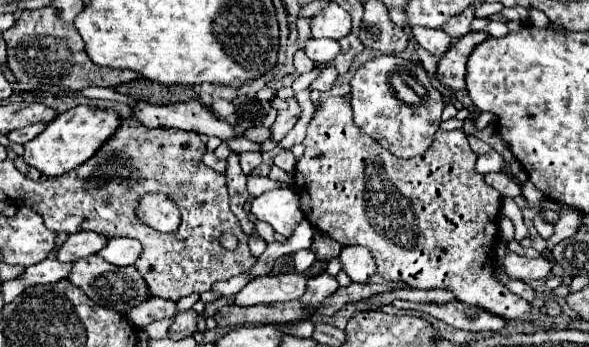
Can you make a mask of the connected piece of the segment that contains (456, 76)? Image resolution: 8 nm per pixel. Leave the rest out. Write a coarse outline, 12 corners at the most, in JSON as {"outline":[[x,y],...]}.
{"outline":[[472,31],[454,43],[438,63],[436,79],[456,91],[466,89],[468,55],[486,41]]}

